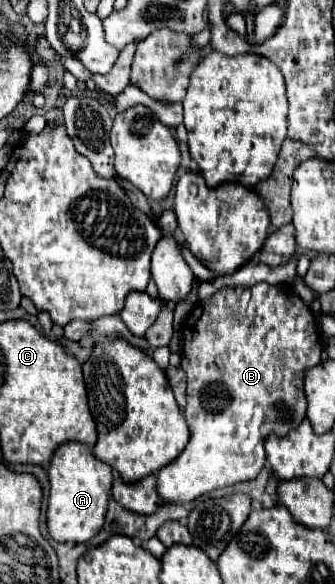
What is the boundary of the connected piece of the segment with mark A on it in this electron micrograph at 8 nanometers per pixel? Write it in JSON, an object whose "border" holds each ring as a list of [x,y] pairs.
{"border":[[[64,442],[52,456],[50,468],[50,500],[48,500],[48,532],[56,542],[88,542],[94,538],[108,510],[108,498],[112,488],[112,468],[106,462],[94,458],[90,448],[80,442]]]}

